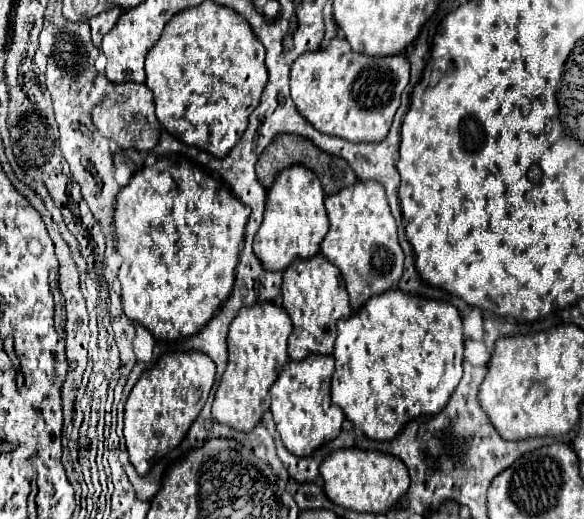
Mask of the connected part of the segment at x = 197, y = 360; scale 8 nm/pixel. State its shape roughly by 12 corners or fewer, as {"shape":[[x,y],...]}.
{"shape":[[202,351],[160,357],[124,405],[130,463],[146,475],[180,445],[214,385]]}

